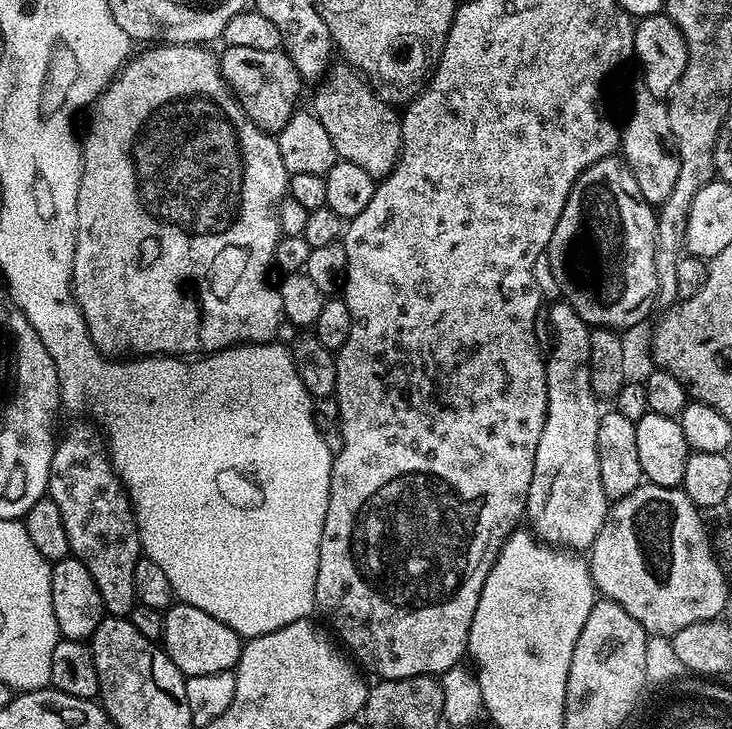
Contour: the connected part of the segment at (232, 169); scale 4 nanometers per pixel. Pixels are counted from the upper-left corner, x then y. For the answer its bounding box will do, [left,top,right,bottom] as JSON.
[70,44,290,358]

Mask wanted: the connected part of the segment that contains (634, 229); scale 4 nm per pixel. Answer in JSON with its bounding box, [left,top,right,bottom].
[546,155,660,330]

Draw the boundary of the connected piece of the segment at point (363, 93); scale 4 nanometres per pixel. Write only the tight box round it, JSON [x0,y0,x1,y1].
[312,62,400,180]

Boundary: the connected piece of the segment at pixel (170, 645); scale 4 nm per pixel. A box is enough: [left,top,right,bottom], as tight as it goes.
[164,602,242,677]

